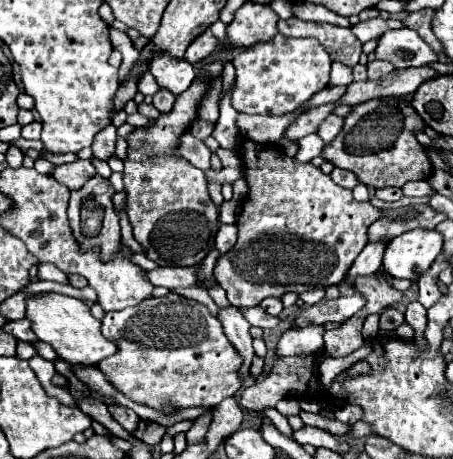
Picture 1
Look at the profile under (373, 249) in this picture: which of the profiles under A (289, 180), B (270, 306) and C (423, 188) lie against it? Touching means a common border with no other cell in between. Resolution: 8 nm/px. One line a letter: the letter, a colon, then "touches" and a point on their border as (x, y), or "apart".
A: touches (355, 260)
B: apart
C: apart

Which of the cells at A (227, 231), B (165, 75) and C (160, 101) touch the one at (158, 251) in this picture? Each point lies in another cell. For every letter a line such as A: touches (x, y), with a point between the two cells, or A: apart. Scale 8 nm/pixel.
A: touches (215, 236)
B: touches (187, 88)
C: touches (172, 108)

